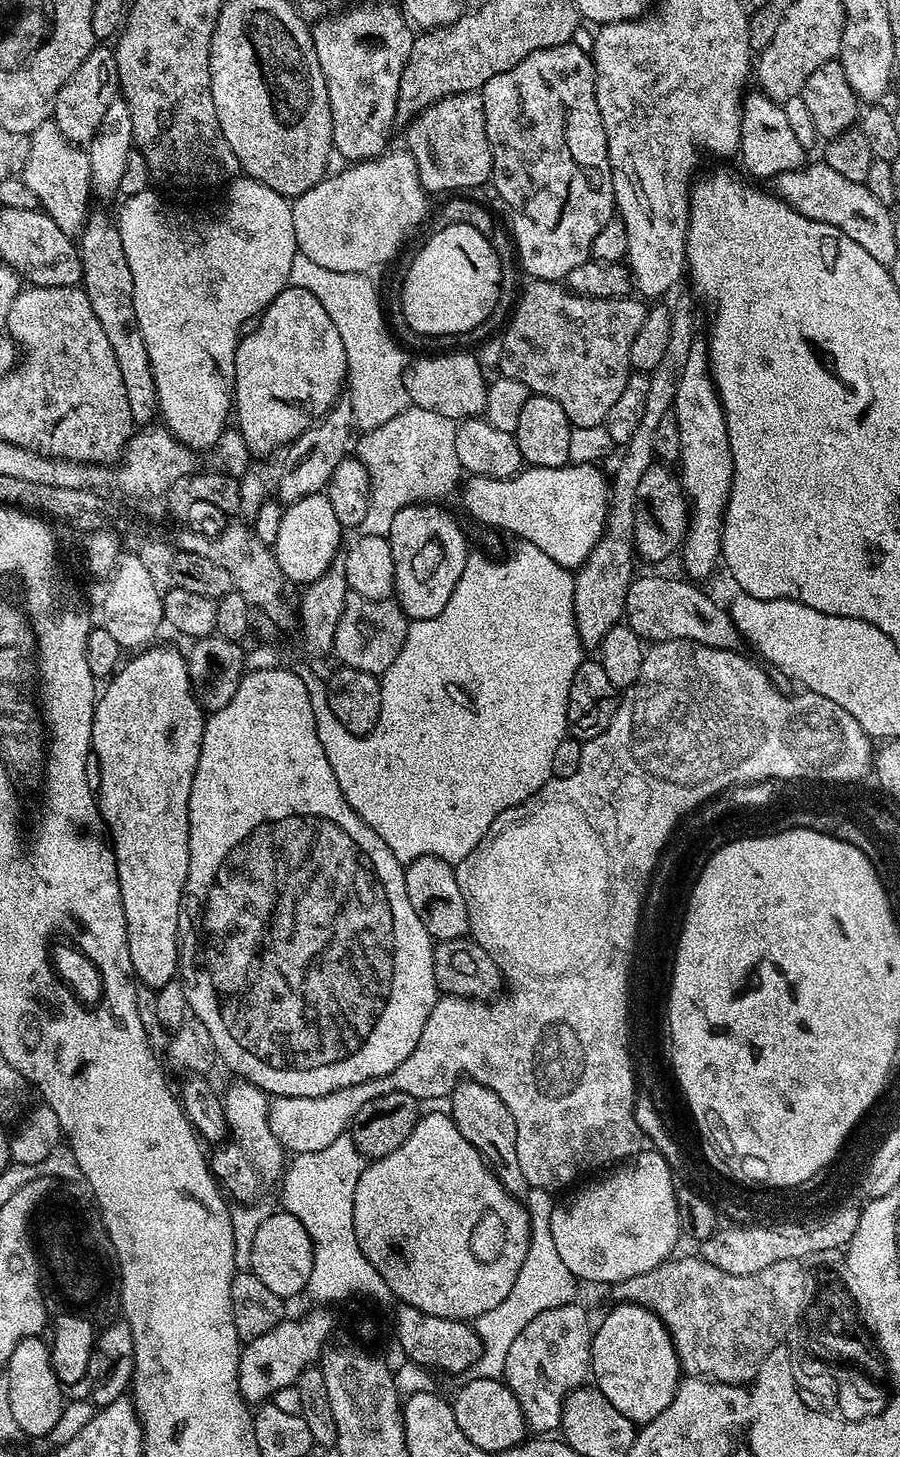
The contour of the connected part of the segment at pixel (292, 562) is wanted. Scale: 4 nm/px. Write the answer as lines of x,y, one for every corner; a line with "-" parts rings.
327,495
307,496
283,509
283,524
278,529
274,553
282,574
296,586
318,580
337,559
342,529

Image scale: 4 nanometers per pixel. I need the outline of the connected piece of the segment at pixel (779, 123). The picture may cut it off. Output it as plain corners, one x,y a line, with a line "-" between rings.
759,90
749,91
742,101
738,156
754,175
768,178
775,178
780,172
797,172
806,164
806,150
794,130
790,130
783,104
777,104

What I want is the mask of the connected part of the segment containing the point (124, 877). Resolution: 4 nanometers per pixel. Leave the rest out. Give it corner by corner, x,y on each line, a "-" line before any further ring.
142,650
133,655
136,657
129,664
127,661
107,681
108,689
99,693
92,719
91,755
95,767
96,764
100,767
98,807
116,859
122,910
126,914
130,962
136,971
137,981
143,987
159,990
178,976
182,951
178,937
182,932
182,905
186,900
190,870
188,807
200,757
206,712
198,696
192,693
194,685
188,677
185,653
152,651

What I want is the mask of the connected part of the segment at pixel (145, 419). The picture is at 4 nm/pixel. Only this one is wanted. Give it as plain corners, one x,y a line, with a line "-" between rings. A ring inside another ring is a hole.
93,211
84,221
82,231
78,236
80,261
84,278
82,287
86,298
90,298
90,306
94,306
94,314
98,314
98,323
106,338
110,338
110,346
114,346
114,358
118,358
118,371
122,373
122,386
126,386
126,402
130,402
130,414
133,425
148,426
157,419
160,403
156,393
156,379
150,366
150,354
146,350
146,342
142,338
142,330
138,326
138,318
134,314
134,274
130,274
130,262
126,262
126,250
122,246
120,226
115,219
112,220
102,213

